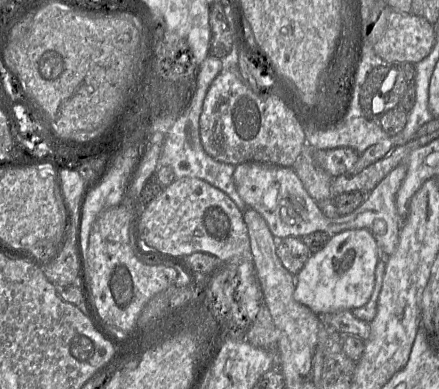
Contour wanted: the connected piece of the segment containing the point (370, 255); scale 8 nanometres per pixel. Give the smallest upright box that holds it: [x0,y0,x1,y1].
[294,229,382,315]

